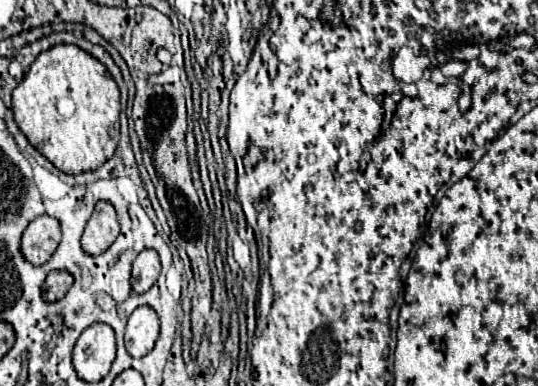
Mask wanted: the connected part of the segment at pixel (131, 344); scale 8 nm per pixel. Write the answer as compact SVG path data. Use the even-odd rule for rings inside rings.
M150 306L136 308L128 318L128 326L124 334L128 354L132 358L146 356L154 348L154 342L158 338L158 328L160 328L158 316Z

